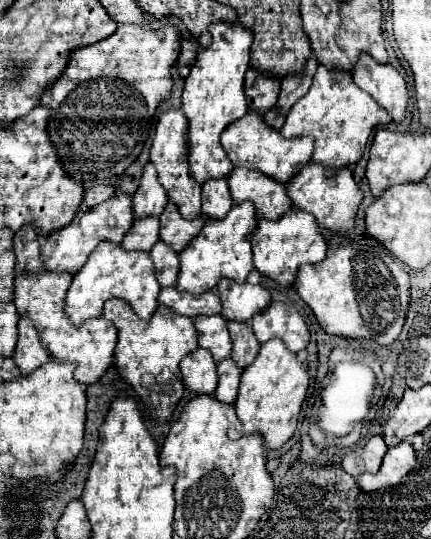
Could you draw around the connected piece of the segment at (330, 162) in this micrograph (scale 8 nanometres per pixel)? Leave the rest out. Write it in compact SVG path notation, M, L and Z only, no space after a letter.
M320 64L310 90L304 98L298 100L298 104L294 104L280 134L284 138L312 136L316 146L312 158L314 162L322 164L324 168L346 168L354 166L362 158L370 134L386 124L390 124L388 112L378 106L366 92L362 92L354 84L352 76L346 72L330 72Z

